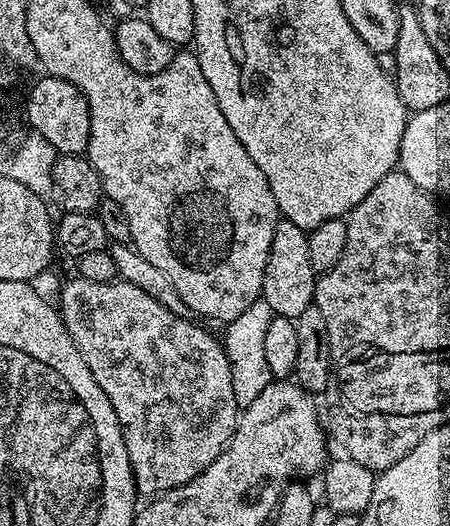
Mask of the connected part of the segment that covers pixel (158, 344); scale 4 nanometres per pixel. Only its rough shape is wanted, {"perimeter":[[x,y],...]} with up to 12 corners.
{"perimeter":[[121,280],[56,309],[139,495],[232,440],[225,345]]}

